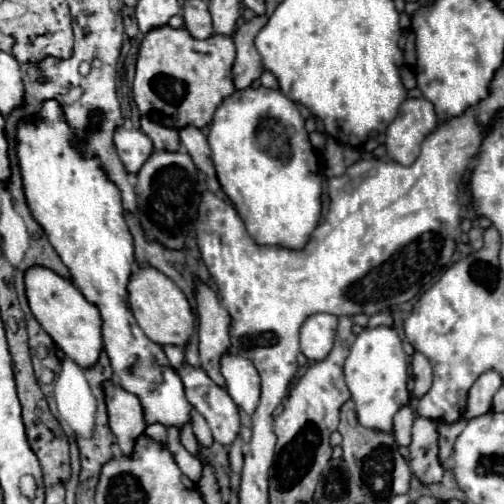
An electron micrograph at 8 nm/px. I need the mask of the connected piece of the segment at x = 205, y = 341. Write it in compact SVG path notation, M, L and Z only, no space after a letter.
M199 284L197 286L197 316L199 316L199 354L201 368L207 376L221 388L225 388L225 378L221 376L219 362L221 356L231 350L229 342L229 312L221 306L215 292Z

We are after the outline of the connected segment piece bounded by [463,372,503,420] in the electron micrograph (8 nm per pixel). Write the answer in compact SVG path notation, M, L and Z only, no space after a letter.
M485 372L477 378L477 382L471 386L469 390L469 398L467 398L467 408L465 408L465 418L475 418L475 416L483 416L485 412L491 410L493 404L493 394L499 390L499 386L503 384L501 376L497 372Z

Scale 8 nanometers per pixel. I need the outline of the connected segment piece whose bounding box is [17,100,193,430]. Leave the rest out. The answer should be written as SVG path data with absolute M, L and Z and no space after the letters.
M55 100L43 102L37 124L19 124L17 158L29 210L69 268L73 284L99 308L103 318L103 344L117 384L141 400L147 424L175 426L181 430L191 422L193 406L185 398L177 370L169 364L163 348L143 334L127 302L127 284L135 258L133 236L123 218L121 194L101 170L99 160L83 158L73 148L71 138L73 134L63 118L63 108Z

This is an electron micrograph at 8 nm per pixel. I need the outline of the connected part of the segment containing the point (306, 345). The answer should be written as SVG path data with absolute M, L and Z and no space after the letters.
M313 314L307 318L301 326L301 352L307 360L317 362L329 354L337 332L337 322L337 316L331 314Z

